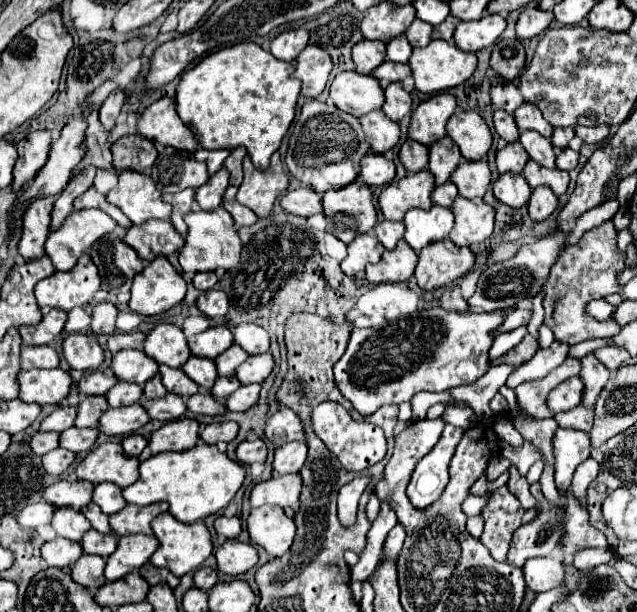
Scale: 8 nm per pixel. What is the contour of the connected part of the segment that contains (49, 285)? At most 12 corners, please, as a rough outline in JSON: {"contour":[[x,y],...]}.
{"contour":[[83,254],[69,272],[37,282],[41,312],[85,306],[99,290],[99,270]]}

